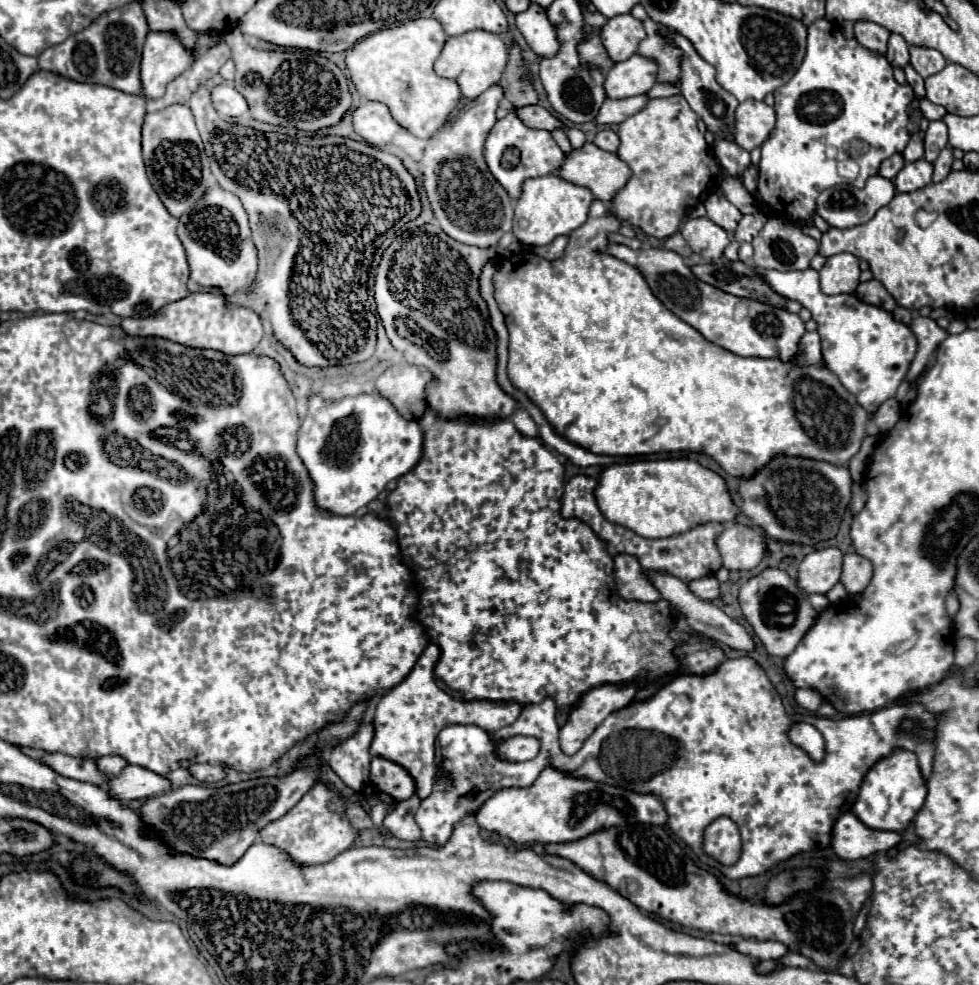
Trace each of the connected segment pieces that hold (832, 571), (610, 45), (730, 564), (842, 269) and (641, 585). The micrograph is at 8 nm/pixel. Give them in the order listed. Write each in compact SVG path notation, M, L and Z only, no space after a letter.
M836 547L818 549L806 555L798 567L798 587L806 593L830 591L842 573L842 551Z
M630 13L618 15L602 27L602 41L614 61L626 61L638 51L638 43L646 37L642 21Z
M730 523L718 537L716 547L722 555L724 567L730 571L754 569L764 557L764 537L748 525Z
M852 253L832 255L820 269L820 287L828 295L854 293L858 283L860 283L860 267L858 257L854 257Z
M628 555L614 557L614 581L618 595L624 601L642 601L642 603L660 601L660 593L650 581L646 581L642 565L636 561L636 557Z

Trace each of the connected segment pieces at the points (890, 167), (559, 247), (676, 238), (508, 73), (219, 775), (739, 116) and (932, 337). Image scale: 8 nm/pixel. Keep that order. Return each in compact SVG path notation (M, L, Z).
M896 153L880 165L880 175L886 179L894 179L902 167L904 167L904 157L900 153Z
M556 237L552 243L548 243L544 247L532 247L532 253L536 253L542 259L552 261L552 259L558 259L564 253L566 243L568 243L568 237Z
M674 233L672 237L668 237L668 239L664 241L664 247L666 247L666 249L670 249L670 251L676 251L676 253L678 253L678 255L682 255L682 257L684 257L684 255L688 257L692 251L690 251L684 243L686 243L686 241L684 241L684 237L682 237L680 233Z
M514 45L510 49L510 59L508 59L508 65L506 65L506 71L502 75L500 85L504 87L506 99L514 107L532 105L538 99L536 91L532 89L532 85L526 79L526 71L524 71L524 65L522 65L522 57L520 57L520 47L518 45Z
M190 765L188 773L200 783L216 783L224 779L224 771L220 765Z
M746 99L738 105L734 113L734 139L738 145L744 145L744 149L752 151L754 147L760 147L768 133L772 133L772 125L776 123L774 109L768 107L764 101Z
M916 317L910 323L910 327L918 339L918 353L916 353L916 357L908 369L908 375L906 375L906 379L912 381L914 377L918 377L922 373L932 351L948 337L948 333L942 327L938 327L938 323L930 317Z

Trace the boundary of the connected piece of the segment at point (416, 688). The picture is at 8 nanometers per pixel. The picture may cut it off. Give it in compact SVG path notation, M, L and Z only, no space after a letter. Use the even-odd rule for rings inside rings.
M430 643L422 657L418 659L412 673L396 687L392 687L378 703L374 715L374 741L370 747L372 757L384 757L400 767L404 767L416 783L416 795L420 799L432 793L432 781L436 775L434 763L434 743L440 729L454 725L454 723L472 723L480 725L482 729L496 731L504 725L512 725L520 715L520 705L516 701L502 703L502 701L486 701L486 699L454 699L452 695L444 693L434 679L434 667L440 659L440 647Z

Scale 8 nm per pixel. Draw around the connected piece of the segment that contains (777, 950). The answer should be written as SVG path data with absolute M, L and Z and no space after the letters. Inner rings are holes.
M740 939L738 943L730 943L730 947L742 955L754 957L754 959L778 959L788 953L788 949L778 941L750 941Z

